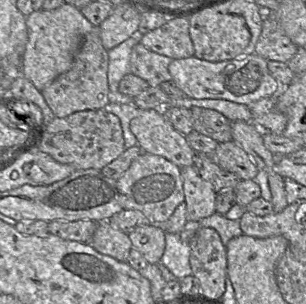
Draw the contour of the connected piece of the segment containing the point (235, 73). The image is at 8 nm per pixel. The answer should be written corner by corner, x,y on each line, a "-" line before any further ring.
256,53
220,62
210,62
192,56
172,60
168,70
172,80
189,98
225,99
248,105
264,97
277,96
282,89
280,83
270,74
267,62

